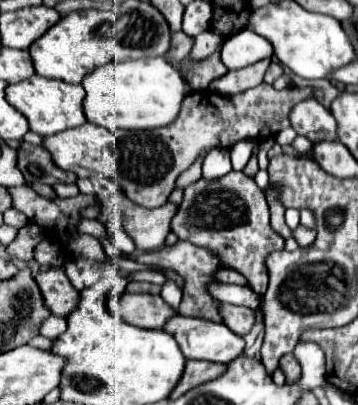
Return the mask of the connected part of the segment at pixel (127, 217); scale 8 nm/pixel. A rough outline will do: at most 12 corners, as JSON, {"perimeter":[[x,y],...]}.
{"perimeter":[[124,199],[124,229],[136,249],[164,245],[172,203],[142,211]]}

